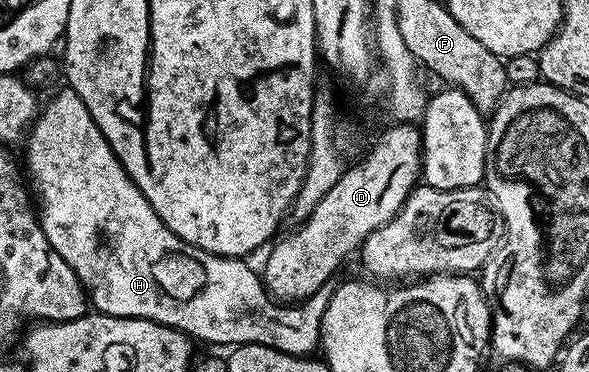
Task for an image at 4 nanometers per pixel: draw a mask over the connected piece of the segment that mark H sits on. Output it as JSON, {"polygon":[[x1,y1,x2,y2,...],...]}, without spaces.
{"polygon":[[64,90,46,107,44,104,33,120,24,140,24,166,32,190,41,194,39,218,43,233,55,253,71,265,92,306,94,303,97,306,94,308,102,315,150,319,165,327,174,327,194,341,202,339,205,343,228,345,258,343,288,355,312,356,321,342,321,318,334,297,338,280,329,279,308,299,292,305,278,305,265,290,262,276,258,272,256,275,244,258,212,255,171,233,115,157,107,137,103,137,99,125,95,125,79,93]]}

